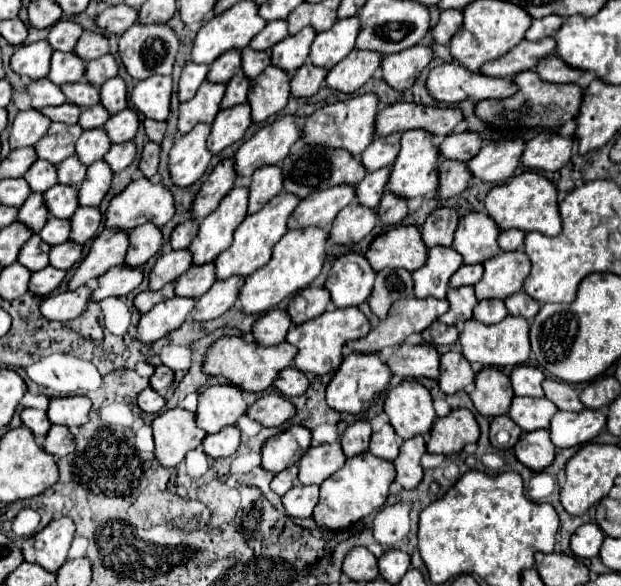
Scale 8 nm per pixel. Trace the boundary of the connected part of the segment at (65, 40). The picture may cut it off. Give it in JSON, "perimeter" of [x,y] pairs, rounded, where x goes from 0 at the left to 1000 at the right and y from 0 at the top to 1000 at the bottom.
{"perimeter":[[[95,34],[89,44],[82,44],[79,51],[79,72],[89,85],[101,85],[101,89],[114,89],[121,82],[121,72],[127,68],[127,61],[134,58],[134,48],[124,38],[114,34]]]}

